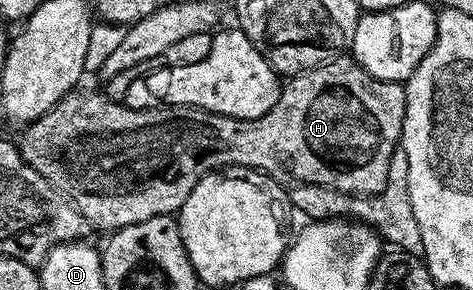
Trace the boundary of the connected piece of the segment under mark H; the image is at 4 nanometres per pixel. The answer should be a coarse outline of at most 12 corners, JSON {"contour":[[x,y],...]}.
{"contour":[[351,58],[262,118],[68,92],[20,157],[93,229],[206,174],[381,192],[404,84]]}

